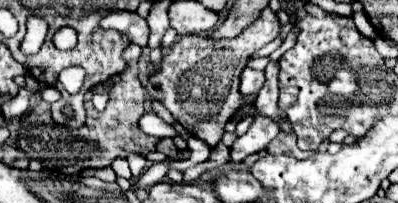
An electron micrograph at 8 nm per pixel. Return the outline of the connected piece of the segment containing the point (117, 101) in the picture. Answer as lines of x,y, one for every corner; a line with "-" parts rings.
130,44
122,58
126,62
126,70
120,72
120,82
112,88
108,106
104,112
98,112
92,102
86,102
86,124
76,130
68,130
60,124
54,124
50,104
38,102
30,108
26,116
22,116
22,126
18,130
18,148
26,152
30,160
40,160
46,168
56,170
60,174
74,176
80,170
96,170
110,168
116,158
126,158
128,154
148,154
154,150
158,138
144,134
138,127
138,121
143,115
146,90
138,80
138,58
142,48

